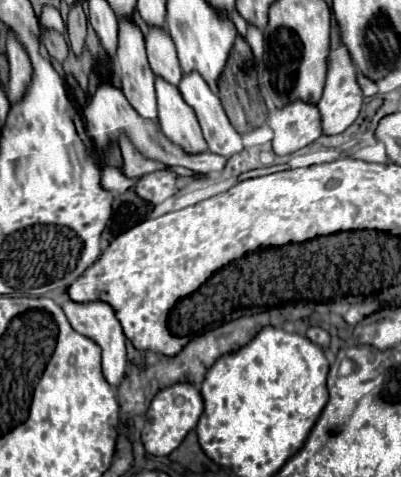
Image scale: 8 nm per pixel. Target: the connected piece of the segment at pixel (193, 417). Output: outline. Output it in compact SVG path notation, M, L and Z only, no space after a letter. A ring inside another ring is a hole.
M173 384L169 388L161 390L153 398L153 402L147 410L145 420L149 420L149 428L145 428L145 432L141 436L145 450L153 456L171 454L183 442L187 432L197 426L201 414L203 414L203 398L201 398L201 394L195 386L191 386L191 384Z

